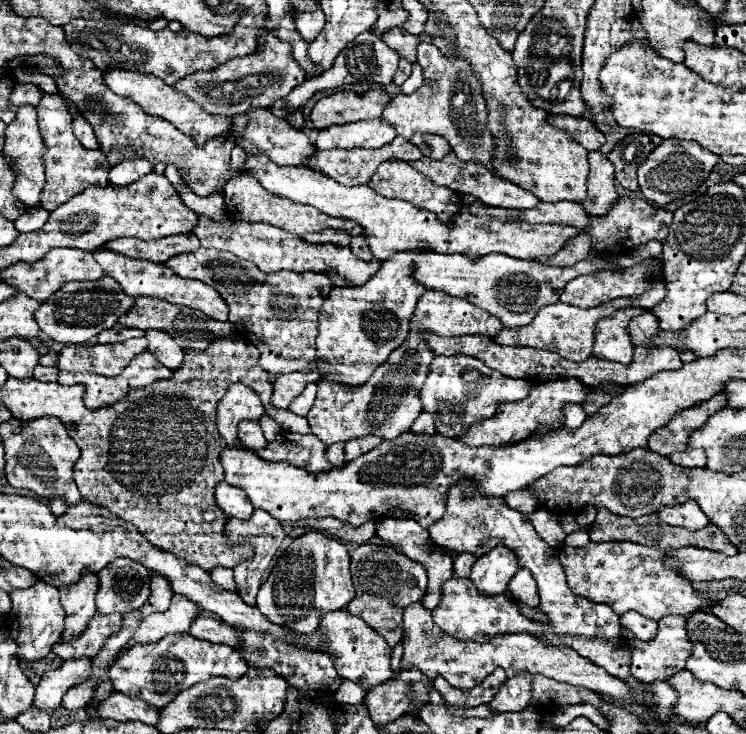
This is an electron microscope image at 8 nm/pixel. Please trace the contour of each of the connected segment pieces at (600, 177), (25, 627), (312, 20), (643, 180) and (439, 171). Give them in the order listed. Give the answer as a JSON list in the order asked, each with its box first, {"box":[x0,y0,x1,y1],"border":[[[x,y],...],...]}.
[{"box":[584,152,620,216],"border":[[[590,152],[590,176],[588,176],[588,194],[584,198],[584,210],[590,216],[604,216],[612,208],[612,204],[620,198],[614,184],[614,164],[608,162],[604,154]]]},{"box":[8,580,64,662],"border":[[[38,580],[32,588],[10,592],[10,598],[12,598],[12,612],[8,618],[8,630],[12,640],[16,640],[18,644],[20,660],[36,662],[46,658],[46,654],[52,650],[52,646],[60,640],[64,632],[64,610],[58,600],[58,590]]]},{"box":[294,8,324,42],"border":[[[316,8],[314,12],[296,12],[294,20],[296,20],[296,30],[308,42],[312,42],[320,34],[320,28],[324,28],[324,12],[320,12],[320,8]]]},{"box":[636,138,720,206],"border":[[[672,138],[662,140],[662,144],[650,152],[650,156],[644,160],[644,164],[636,172],[640,192],[644,194],[648,202],[658,206],[666,206],[668,202],[682,200],[684,196],[690,196],[702,186],[702,182],[708,178],[708,174],[712,172],[718,160],[720,158],[716,154],[700,148],[696,142],[672,140]]]},{"box":[410,152,538,210],"border":[[[450,152],[448,156],[444,156],[440,162],[436,160],[428,160],[428,158],[420,158],[416,162],[410,162],[420,174],[424,174],[426,178],[430,178],[434,184],[438,186],[446,186],[452,188],[458,194],[474,194],[478,200],[482,200],[484,204],[490,206],[502,206],[502,208],[516,208],[516,210],[526,210],[538,204],[538,198],[532,196],[532,192],[522,190],[520,186],[514,186],[512,182],[504,180],[502,176],[490,174],[484,166],[476,164],[476,162],[462,162],[456,160],[456,154]]]}]

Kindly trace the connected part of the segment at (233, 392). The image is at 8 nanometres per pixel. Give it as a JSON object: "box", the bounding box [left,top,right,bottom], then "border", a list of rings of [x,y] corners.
{"box":[218,384,264,446],"border":[[[232,384],[218,404],[218,432],[230,446],[236,442],[236,426],[240,420],[258,420],[264,406],[256,392],[244,384]]]}

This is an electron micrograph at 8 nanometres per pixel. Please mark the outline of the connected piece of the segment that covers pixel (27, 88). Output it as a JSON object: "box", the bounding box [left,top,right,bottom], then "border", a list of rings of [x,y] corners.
{"box":[10,84,44,108],"border":[[[16,84],[14,90],[12,90],[12,94],[10,94],[10,104],[12,104],[14,108],[26,106],[26,104],[36,106],[42,96],[44,96],[44,94],[42,94],[34,84]]]}

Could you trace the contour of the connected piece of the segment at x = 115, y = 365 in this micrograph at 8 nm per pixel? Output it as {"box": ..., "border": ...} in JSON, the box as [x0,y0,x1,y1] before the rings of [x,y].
{"box":[58,338,148,376],"border":[[[146,338],[126,340],[126,344],[64,346],[58,356],[58,368],[94,372],[100,376],[118,376],[130,364],[130,360],[144,350],[148,350]]]}

